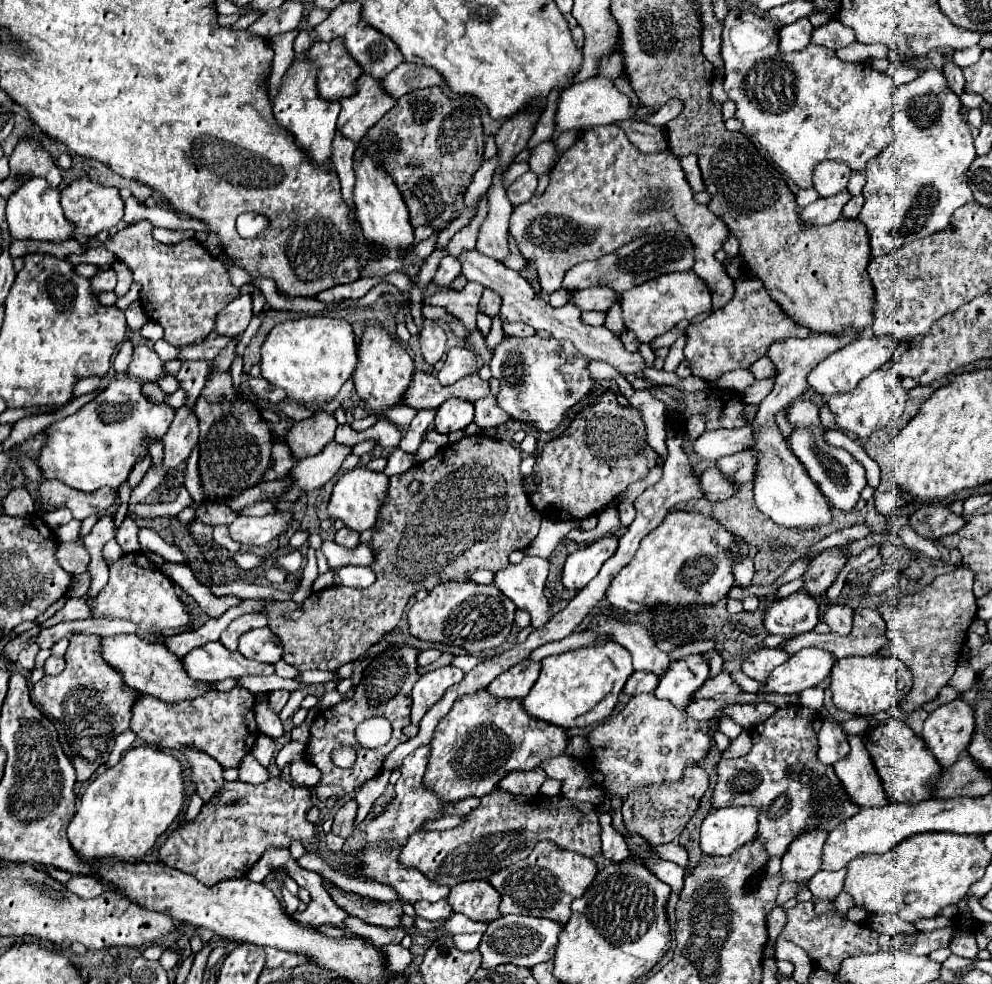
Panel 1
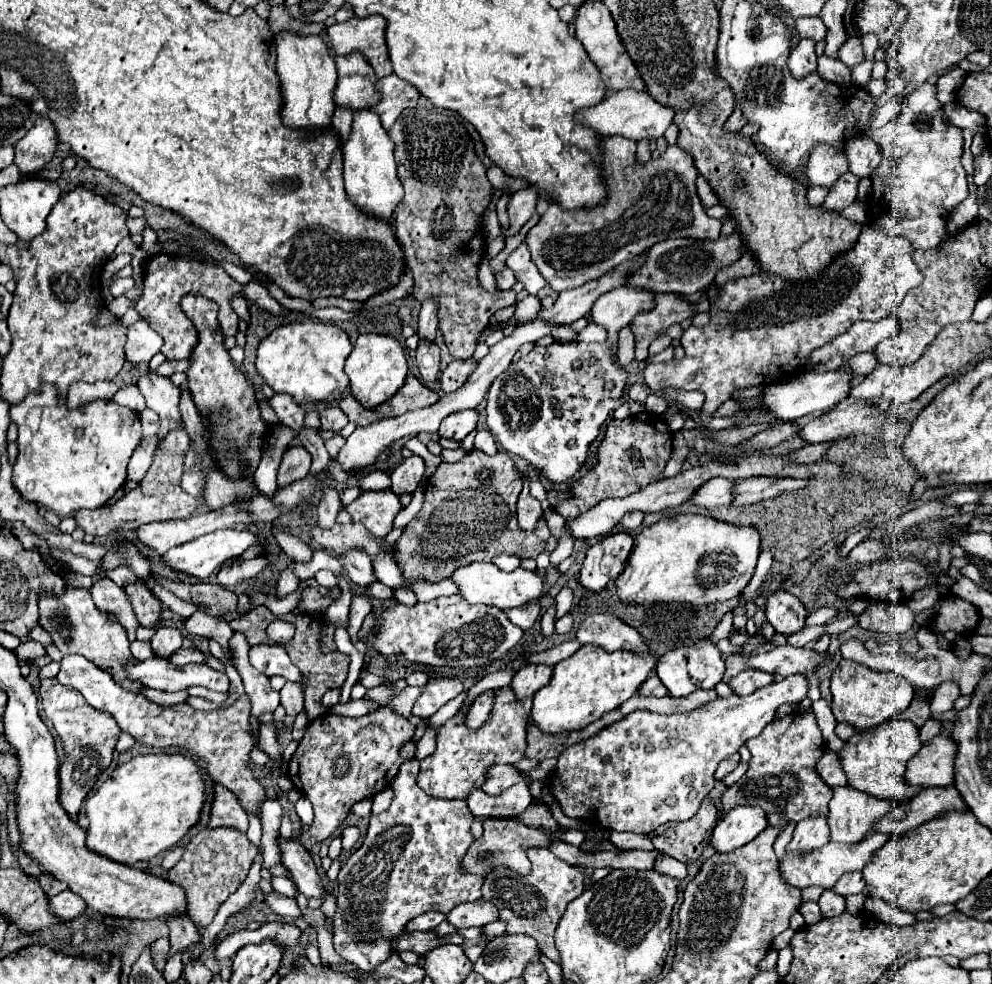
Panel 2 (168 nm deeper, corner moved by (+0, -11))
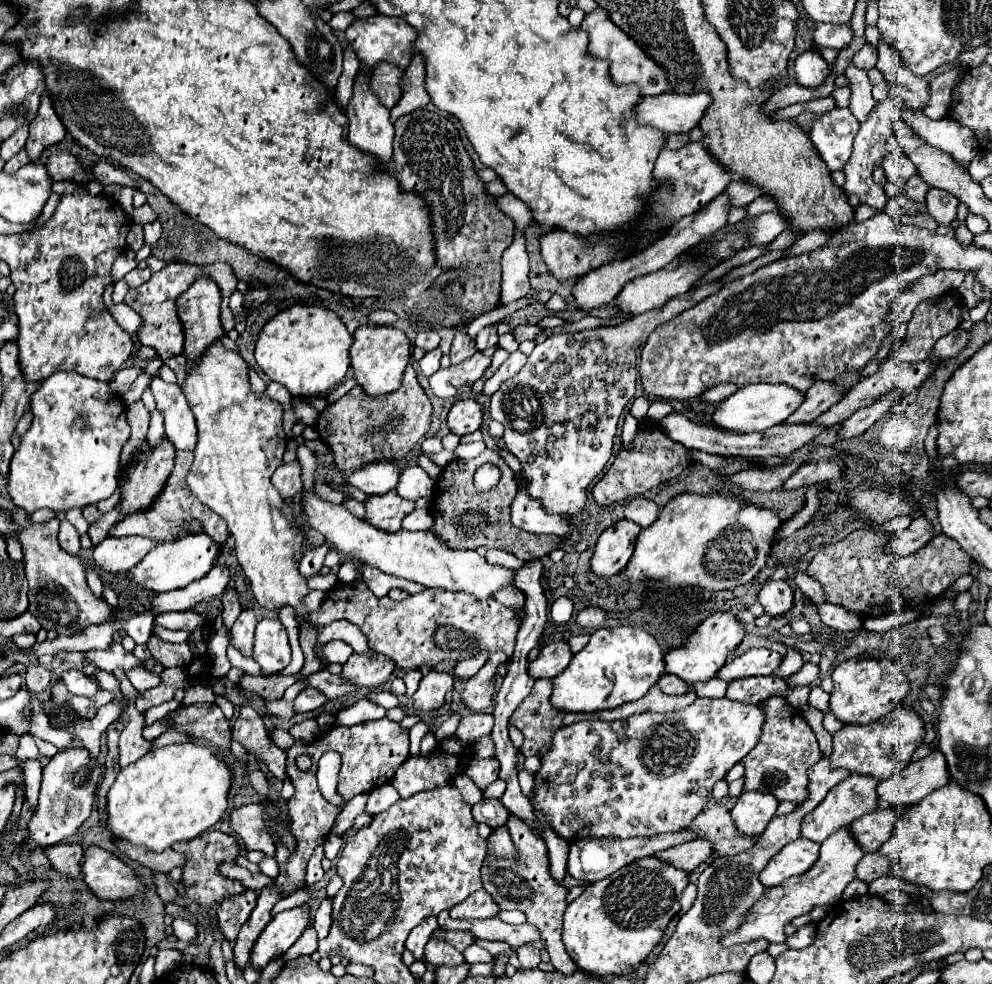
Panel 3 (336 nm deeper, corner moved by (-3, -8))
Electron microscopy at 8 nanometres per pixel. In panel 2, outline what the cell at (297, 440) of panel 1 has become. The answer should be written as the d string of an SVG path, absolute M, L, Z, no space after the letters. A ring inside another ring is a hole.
M290 446L278 468L278 488L284 488L298 480L304 480L310 470L310 462L312 462L312 456L306 448Z

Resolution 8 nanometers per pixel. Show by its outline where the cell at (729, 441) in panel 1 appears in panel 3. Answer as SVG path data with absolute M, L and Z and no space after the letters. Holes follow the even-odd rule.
M817 381L809 391L805 403L785 421L785 425L799 425L815 421L821 413L825 413L831 405L835 405L843 395L833 387L833 383Z

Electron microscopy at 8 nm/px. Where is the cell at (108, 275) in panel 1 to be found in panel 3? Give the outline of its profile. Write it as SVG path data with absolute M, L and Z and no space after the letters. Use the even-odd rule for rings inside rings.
M133 269L125 275L125 281L129 287L135 289L135 287L141 287L145 281L149 281L149 277L151 277L149 269Z

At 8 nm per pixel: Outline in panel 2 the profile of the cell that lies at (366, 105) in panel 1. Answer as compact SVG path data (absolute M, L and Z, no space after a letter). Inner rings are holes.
M396 74L378 80L376 86L382 92L382 102L372 106L372 110L378 112L378 116L382 118L382 126L390 130L390 126L396 122L402 110L416 106L420 92L406 80L400 80Z

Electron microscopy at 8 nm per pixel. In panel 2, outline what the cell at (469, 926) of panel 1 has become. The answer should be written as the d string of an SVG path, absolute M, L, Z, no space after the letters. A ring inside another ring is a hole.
M504 920L490 922L490 924L486 924L486 928L484 928L486 940L490 940L490 938L494 938L494 936L500 936L500 934L504 934L504 932L506 932L506 922L504 922Z

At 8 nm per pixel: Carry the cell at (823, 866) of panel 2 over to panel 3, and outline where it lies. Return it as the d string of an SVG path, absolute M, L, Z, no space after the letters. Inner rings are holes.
M803 837L791 841L775 857L771 857L771 861L761 873L761 883L775 887L789 877L809 871L809 867L813 867L819 857L819 847L819 843Z

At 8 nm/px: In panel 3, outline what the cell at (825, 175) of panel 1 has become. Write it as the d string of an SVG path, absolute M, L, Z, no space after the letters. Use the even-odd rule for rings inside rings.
M835 107L813 121L809 137L829 171L841 171L851 157L859 121L849 109Z

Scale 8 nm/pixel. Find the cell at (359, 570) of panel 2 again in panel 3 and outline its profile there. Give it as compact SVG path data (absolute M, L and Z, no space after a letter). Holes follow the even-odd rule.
M361 565L359 567L359 575L361 579L367 583L367 587L377 595L377 597L383 597L387 595L391 589L405 589L407 593L419 593L423 591L425 587L423 585L417 585L413 581L407 581L407 579L399 579L399 577L393 577L393 575L387 575L387 573L381 573L381 569L375 569L375 567L369 567L369 565Z

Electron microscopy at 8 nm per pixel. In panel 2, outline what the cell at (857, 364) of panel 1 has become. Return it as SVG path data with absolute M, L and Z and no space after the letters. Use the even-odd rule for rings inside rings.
M838 370L824 372L824 374L804 372L788 382L778 382L778 384L766 386L760 394L760 406L764 410L768 410L772 414L772 418L776 418L776 420L796 420L806 414L826 410L826 408L840 404L844 398L848 398L848 392L852 388L850 380L852 380L852 376L848 372L838 372Z

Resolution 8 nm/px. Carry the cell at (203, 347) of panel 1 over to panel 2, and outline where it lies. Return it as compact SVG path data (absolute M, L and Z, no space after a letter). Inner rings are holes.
M166 360L164 364L160 364L156 370L148 370L148 372L152 372L152 374L158 374L158 376L172 376L174 372L186 372L186 368L188 368L188 364L190 364L190 360L182 360L182 362L170 362L170 360Z

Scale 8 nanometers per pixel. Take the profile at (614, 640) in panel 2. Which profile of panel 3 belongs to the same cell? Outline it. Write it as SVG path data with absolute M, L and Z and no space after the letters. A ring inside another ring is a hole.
M589 607L589 609L579 611L577 625L581 629L585 629L585 631L587 629L597 629L597 627L601 627L605 623L605 617L607 617L605 609L601 609L601 607Z

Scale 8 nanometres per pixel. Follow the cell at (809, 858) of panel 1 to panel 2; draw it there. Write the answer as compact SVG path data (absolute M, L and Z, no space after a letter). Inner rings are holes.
M810 816L808 820L800 820L794 830L794 838L788 844L788 852L820 848L828 842L828 824L826 816Z

